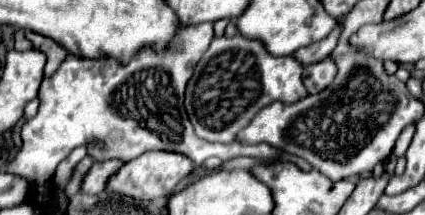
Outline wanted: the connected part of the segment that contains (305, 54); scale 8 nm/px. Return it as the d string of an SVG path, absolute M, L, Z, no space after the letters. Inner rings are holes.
M339 17L339 29L335 29L335 33L331 33L331 37L325 37L323 41L317 41L315 45L307 45L307 47L299 49L293 57L299 59L299 63L303 61L303 65L311 65L311 63L327 59L333 53L341 31L343 31L343 17Z

